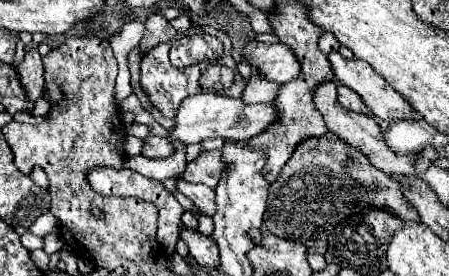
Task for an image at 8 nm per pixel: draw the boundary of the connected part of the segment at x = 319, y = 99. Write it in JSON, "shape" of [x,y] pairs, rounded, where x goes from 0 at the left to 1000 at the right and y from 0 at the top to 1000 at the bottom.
{"shape":[[[719,301],[702,322],[702,380],[715,402],[715,417],[728,446],[728,467],[742,475],[751,496],[759,496],[768,518],[777,518],[777,525],[795,533],[800,547],[808,547],[840,612],[849,612],[853,627],[866,627],[866,634],[929,634],[924,612],[920,612],[924,562],[880,562],[857,525],[853,489],[849,489],[849,460],[840,453],[835,431],[826,431],[817,417],[804,417],[804,409],[773,402],[773,395],[751,380],[751,308],[746,301]]]}

